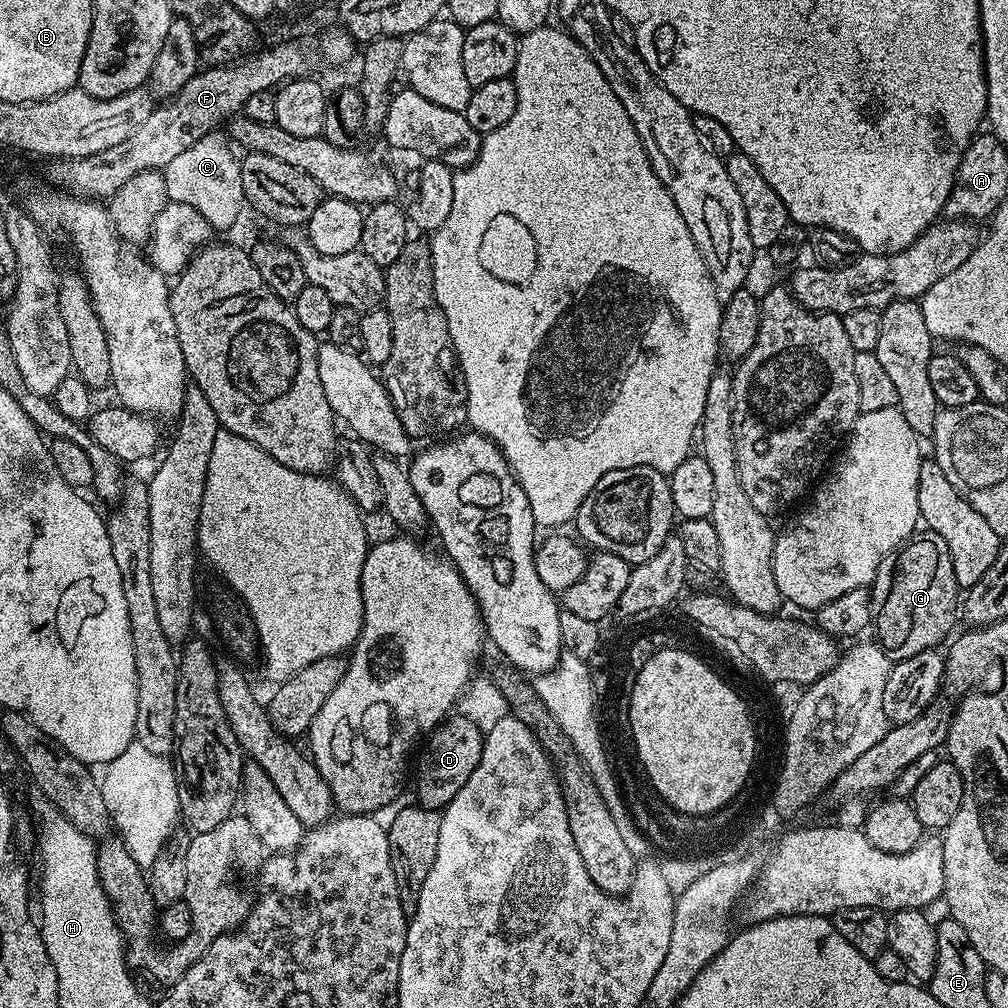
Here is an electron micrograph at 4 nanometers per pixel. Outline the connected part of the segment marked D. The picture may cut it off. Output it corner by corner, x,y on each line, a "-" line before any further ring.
452,714
436,725
427,737
428,745
420,756
420,765
416,768
415,799
419,807
443,810
446,805
466,786
466,778
474,774
478,762
482,758
485,733
474,726
465,716

